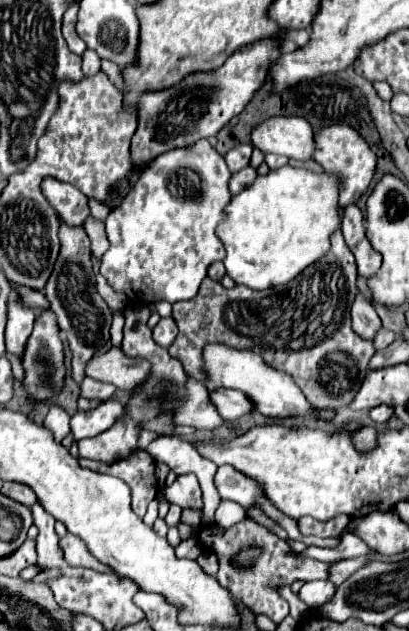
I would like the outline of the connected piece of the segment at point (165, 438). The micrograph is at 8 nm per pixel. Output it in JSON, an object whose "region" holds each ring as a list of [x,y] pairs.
{"region":[[[161,435],[153,439],[147,447],[147,453],[151,453],[155,461],[167,463],[177,475],[185,471],[197,475],[203,489],[203,505],[205,505],[201,525],[213,525],[215,509],[221,503],[221,497],[219,493],[215,493],[215,483],[213,483],[217,465],[201,457],[199,451],[191,443],[183,441],[181,437],[171,437],[171,435]]]}

